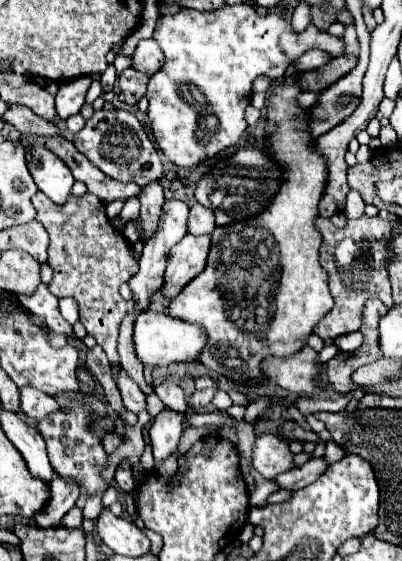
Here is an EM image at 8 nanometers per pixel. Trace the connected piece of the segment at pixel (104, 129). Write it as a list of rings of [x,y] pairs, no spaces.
[[[123,109],[95,111],[95,115],[75,135],[73,143],[107,177],[113,177],[117,181],[133,181],[139,187],[145,187],[153,181],[163,179],[163,165],[161,165],[161,159],[157,155],[157,149],[149,141],[143,125],[129,111],[123,111]]]

